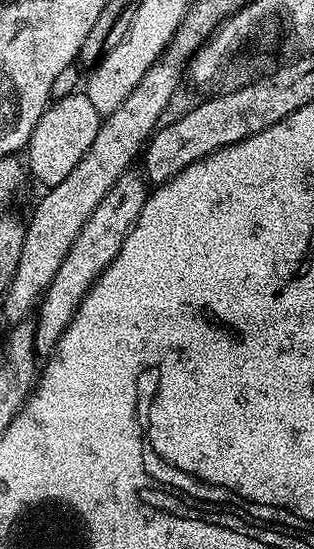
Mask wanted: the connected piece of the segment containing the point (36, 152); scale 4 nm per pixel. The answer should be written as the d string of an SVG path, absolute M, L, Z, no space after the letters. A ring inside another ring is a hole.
M76 90L65 98L51 100L41 114L25 149L25 164L30 175L34 179L36 176L43 186L61 182L61 178L66 178L69 170L81 162L81 157L85 150L89 150L93 138L97 138L100 119L93 102L89 102L86 91Z

